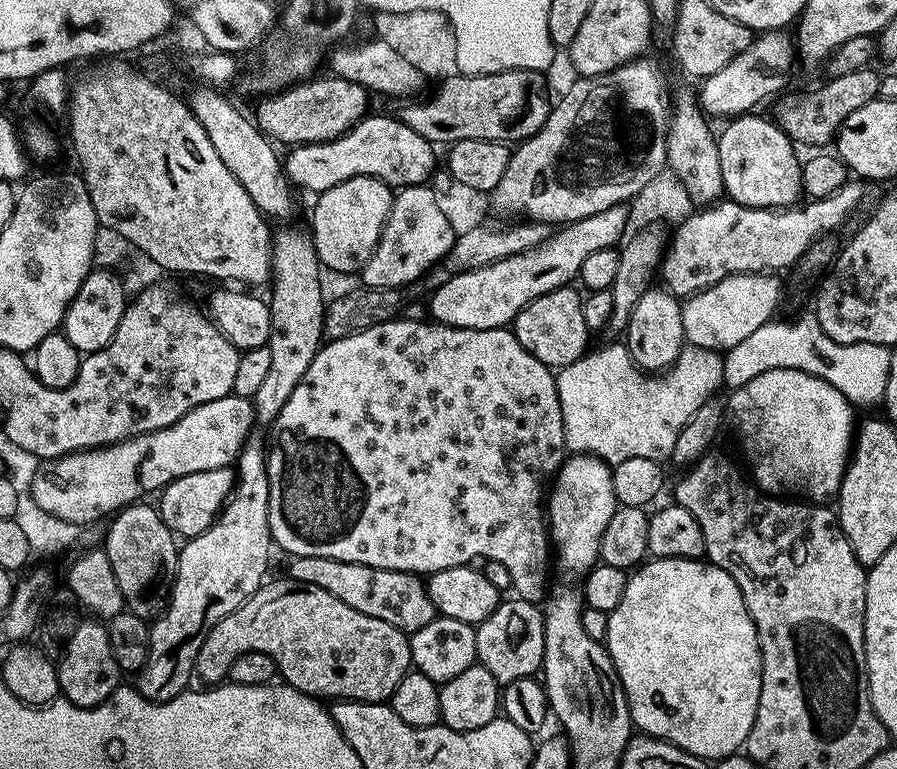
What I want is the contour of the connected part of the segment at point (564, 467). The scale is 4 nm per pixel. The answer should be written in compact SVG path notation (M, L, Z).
M596 454L572 455L576 456L567 457L556 469L551 481L552 497L546 500L546 528L554 549L554 564L568 580L583 578L596 567L602 536L618 507L609 461Z

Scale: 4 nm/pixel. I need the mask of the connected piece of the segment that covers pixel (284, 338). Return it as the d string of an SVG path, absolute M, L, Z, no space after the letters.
M284 228L280 233L273 235L270 240L270 268L274 273L274 280L276 276L276 285L272 288L272 298L270 297L270 307L272 312L272 330L268 336L266 347L270 350L270 370L266 374L266 379L263 380L261 388L256 391L254 397L254 416L257 421L268 420L268 422L275 421L276 416L282 410L282 406L286 406L286 402L290 398L290 394L294 394L294 388L298 386L298 382L302 382L302 378L306 374L306 370L310 370L310 362L315 358L317 352L322 347L322 341L325 339L324 335L324 310L326 307L326 297L322 294L320 289L320 274L322 271L322 265L318 254L316 253L316 247L312 244L312 237L307 231L299 232L296 228Z

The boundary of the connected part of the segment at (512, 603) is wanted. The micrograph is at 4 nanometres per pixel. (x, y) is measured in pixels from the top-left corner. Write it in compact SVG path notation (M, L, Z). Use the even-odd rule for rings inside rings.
M501 599L500 604L476 629L477 661L501 686L507 686L518 678L535 677L544 663L544 613L529 600Z

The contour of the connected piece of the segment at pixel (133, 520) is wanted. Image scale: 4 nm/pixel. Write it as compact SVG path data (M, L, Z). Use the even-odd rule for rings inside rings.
M144 503L130 504L111 517L112 525L108 528L108 537L102 548L113 568L127 611L152 622L165 607L165 597L169 595L176 575L178 542L174 533L164 525L159 511L153 505L151 508Z

